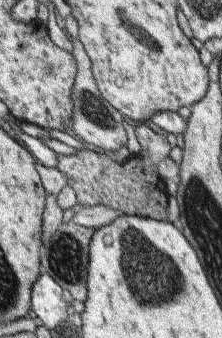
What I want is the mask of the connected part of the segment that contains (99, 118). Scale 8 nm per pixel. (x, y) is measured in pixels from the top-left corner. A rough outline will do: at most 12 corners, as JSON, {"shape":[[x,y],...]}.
{"shape":[[69,38],[79,60],[70,128],[109,151],[126,143],[123,116],[101,98],[91,61]]}

